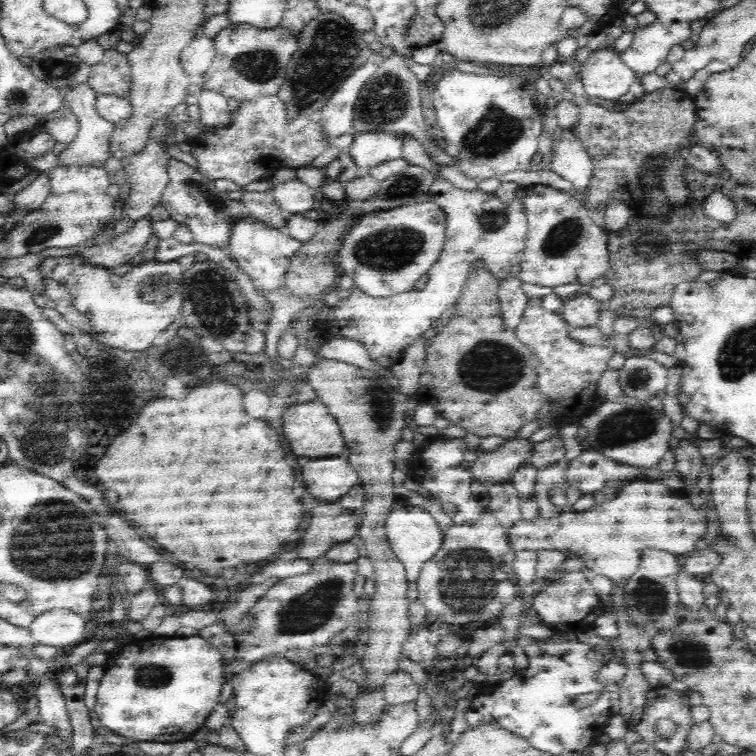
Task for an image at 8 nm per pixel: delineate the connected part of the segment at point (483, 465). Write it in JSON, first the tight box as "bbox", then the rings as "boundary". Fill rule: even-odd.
{"bbox":[470,439,533,486],"boundary":[[[506,439],[504,444],[490,451],[484,451],[479,457],[470,457],[472,476],[484,486],[510,482],[513,472],[522,464],[530,462],[533,444],[528,439]],[[474,460],[474,462],[472,462]]]}

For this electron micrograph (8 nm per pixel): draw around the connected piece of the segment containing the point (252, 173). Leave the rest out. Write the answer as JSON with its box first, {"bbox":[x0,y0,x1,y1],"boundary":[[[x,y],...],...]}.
{"bbox":[186,95,327,187],"boundary":[[[278,95],[242,101],[238,111],[233,113],[233,123],[229,127],[204,127],[198,137],[190,139],[186,136],[198,171],[211,182],[232,180],[240,187],[256,180],[271,180],[280,167],[307,167],[327,147],[317,114],[290,121]]]}

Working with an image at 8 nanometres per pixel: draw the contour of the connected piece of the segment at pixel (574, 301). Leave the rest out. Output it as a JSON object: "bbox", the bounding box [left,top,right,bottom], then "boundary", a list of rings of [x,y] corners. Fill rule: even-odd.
{"bbox":[560,293,606,327],"boundary":[[[578,293],[564,300],[560,314],[570,327],[594,326],[599,321],[600,312],[606,309],[606,304],[594,300],[589,293]]]}

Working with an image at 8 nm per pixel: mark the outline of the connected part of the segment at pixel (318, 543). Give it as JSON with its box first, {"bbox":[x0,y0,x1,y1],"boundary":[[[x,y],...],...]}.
{"bbox":[296,504,362,560],"boundary":[[[338,504],[316,506],[312,510],[310,526],[296,550],[298,556],[308,560],[324,556],[335,544],[348,542],[358,535],[358,522],[362,522],[362,518],[358,520],[354,512],[348,512]]]}

